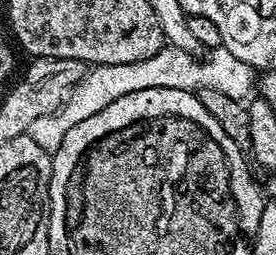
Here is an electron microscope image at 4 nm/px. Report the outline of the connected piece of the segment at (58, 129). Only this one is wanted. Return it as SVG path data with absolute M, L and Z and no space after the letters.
M167 44L160 52L156 52L156 56L148 56L148 60L136 60L136 64L104 64L87 69L84 80L80 80L77 88L70 91L70 97L57 110L48 116L40 116L40 120L32 120L28 131L30 138L36 140L40 148L56 151L60 144L64 144L64 136L68 136L68 131L76 128L80 120L88 120L88 116L104 112L112 100L120 100L120 96L128 96L128 92L144 92L144 88L176 88L191 92L212 88L239 100L251 97L256 86L253 66L244 64L244 60L236 60L236 56L224 48L211 50L205 56L207 58L201 62L201 57Z

